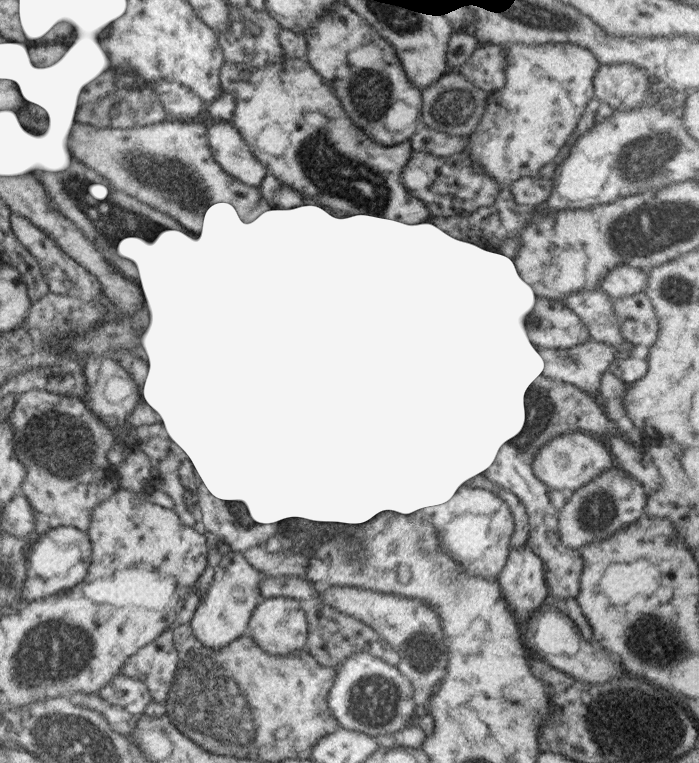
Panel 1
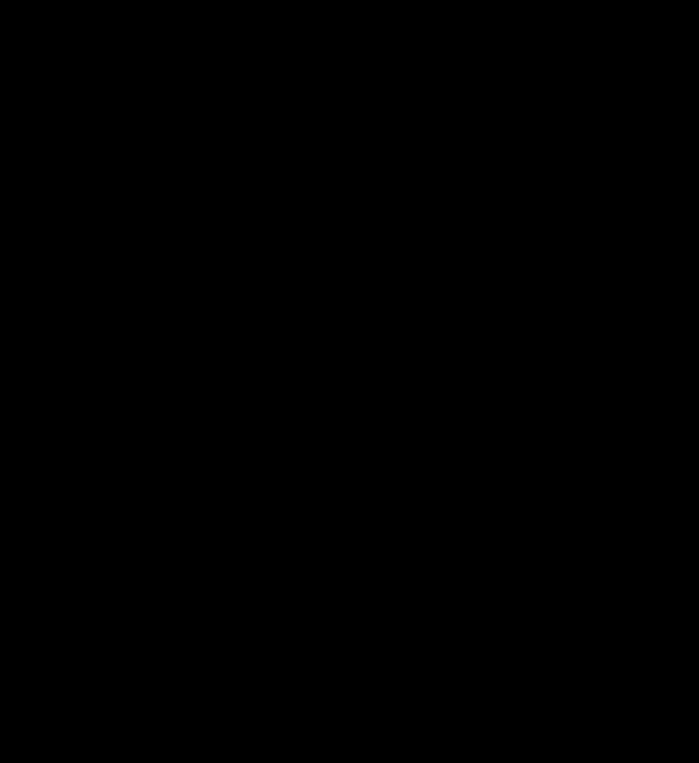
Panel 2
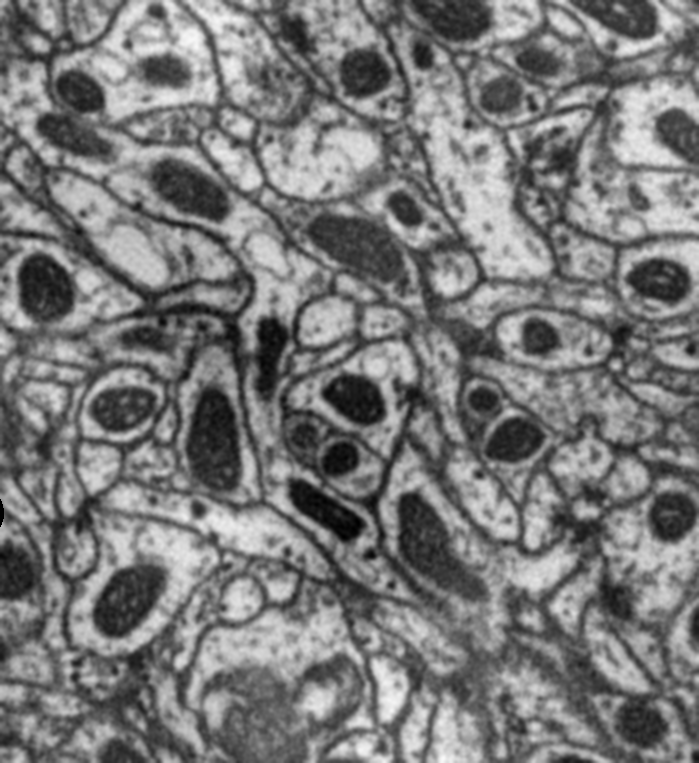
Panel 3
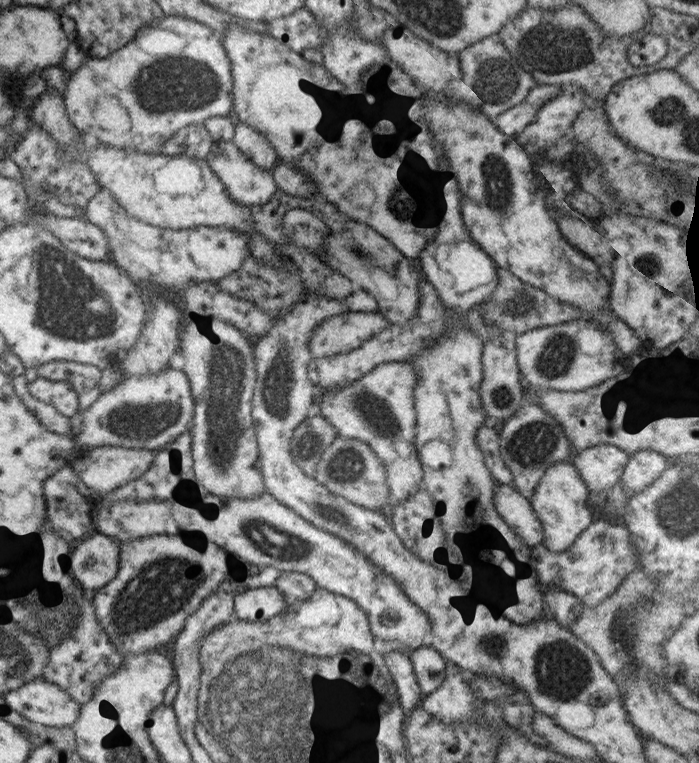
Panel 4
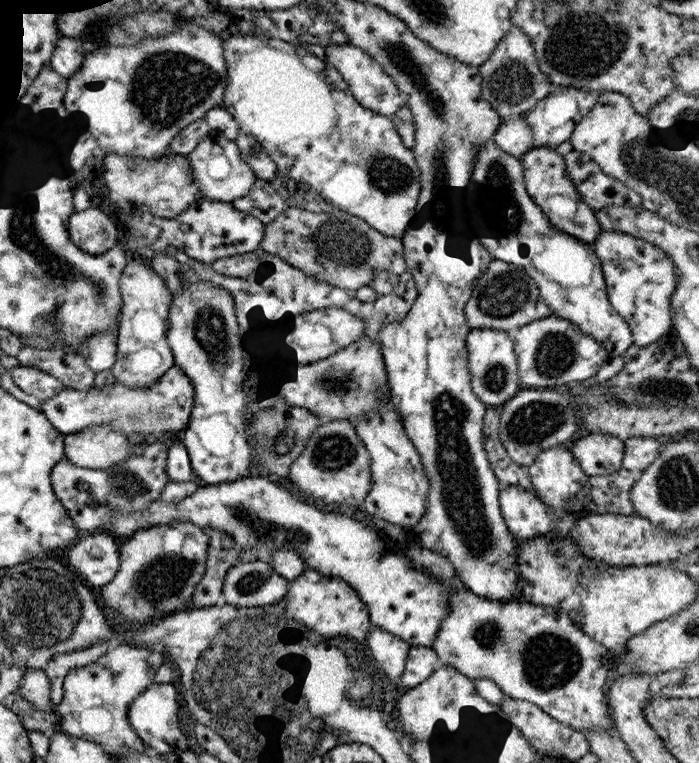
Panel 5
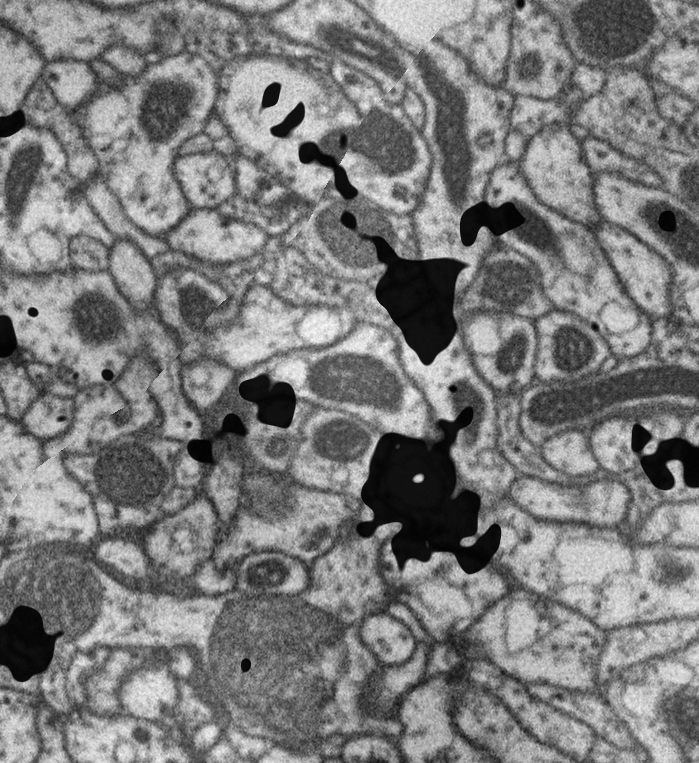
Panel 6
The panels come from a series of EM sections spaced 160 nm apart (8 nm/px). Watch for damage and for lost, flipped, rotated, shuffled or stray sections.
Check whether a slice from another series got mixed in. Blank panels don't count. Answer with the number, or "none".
none

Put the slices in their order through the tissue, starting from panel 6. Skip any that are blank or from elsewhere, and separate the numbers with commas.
6, 5, 4, 3, 1

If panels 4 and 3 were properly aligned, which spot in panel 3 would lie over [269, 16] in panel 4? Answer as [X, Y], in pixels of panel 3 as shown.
[258, 7]

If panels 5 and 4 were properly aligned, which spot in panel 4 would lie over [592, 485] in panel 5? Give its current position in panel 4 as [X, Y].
[603, 494]

